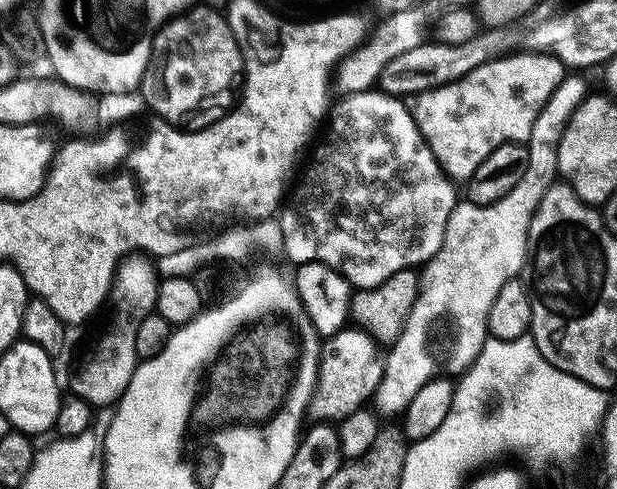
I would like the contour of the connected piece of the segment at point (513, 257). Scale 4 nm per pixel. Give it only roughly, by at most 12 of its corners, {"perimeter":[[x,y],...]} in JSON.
{"perimeter":[[580,73],[543,104],[527,172],[495,200],[458,201],[371,406],[404,414],[460,376],[487,312],[525,269],[531,216],[558,181]]}

